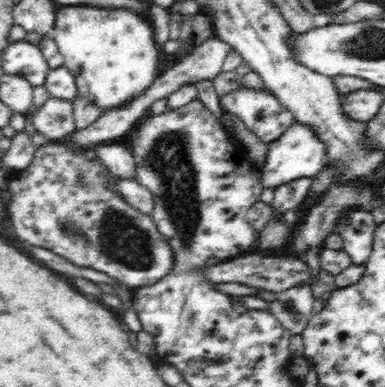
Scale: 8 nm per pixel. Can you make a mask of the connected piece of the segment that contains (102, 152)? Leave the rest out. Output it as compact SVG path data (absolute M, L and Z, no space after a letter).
M101 143L95 149L96 157L111 170L113 176L135 178L135 160L131 150L115 143Z

